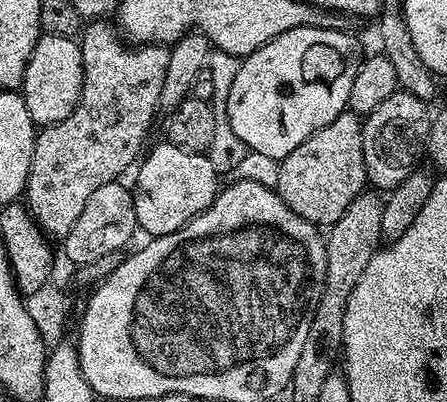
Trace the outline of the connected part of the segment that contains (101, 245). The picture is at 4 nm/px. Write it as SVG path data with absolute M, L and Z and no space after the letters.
M121 180L104 183L84 203L84 211L80 211L80 219L72 223L72 231L64 238L66 257L75 267L90 265L109 253L120 253L126 244L139 232L134 206L134 194L129 188L122 186Z

